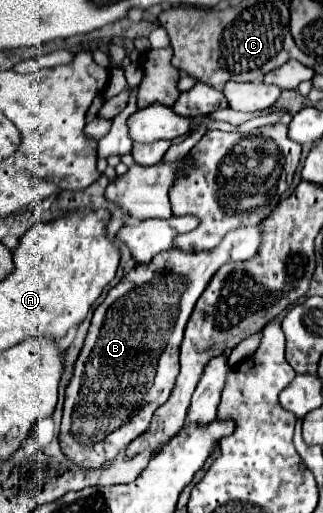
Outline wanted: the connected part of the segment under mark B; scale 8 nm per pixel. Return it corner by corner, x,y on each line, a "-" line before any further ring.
245,226
233,230
223,238
221,246
211,252
183,254
181,250
167,250
157,254
151,264
135,266
121,282
109,290
101,306
97,306
85,344
75,360
73,376
65,388
63,420
59,432
59,444
63,454
81,466
83,470
101,468
107,460
113,460
123,452
137,436
145,434
151,426
153,414
167,402
179,374
179,354
175,354
175,334
183,334
185,324
193,312
195,302
207,288
213,274
227,262
239,262
253,258
259,248
259,226

